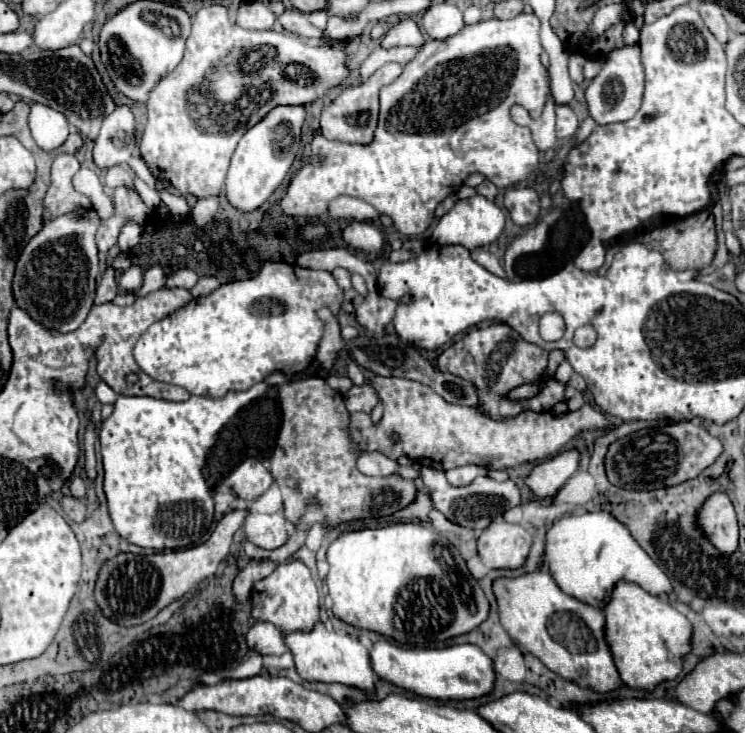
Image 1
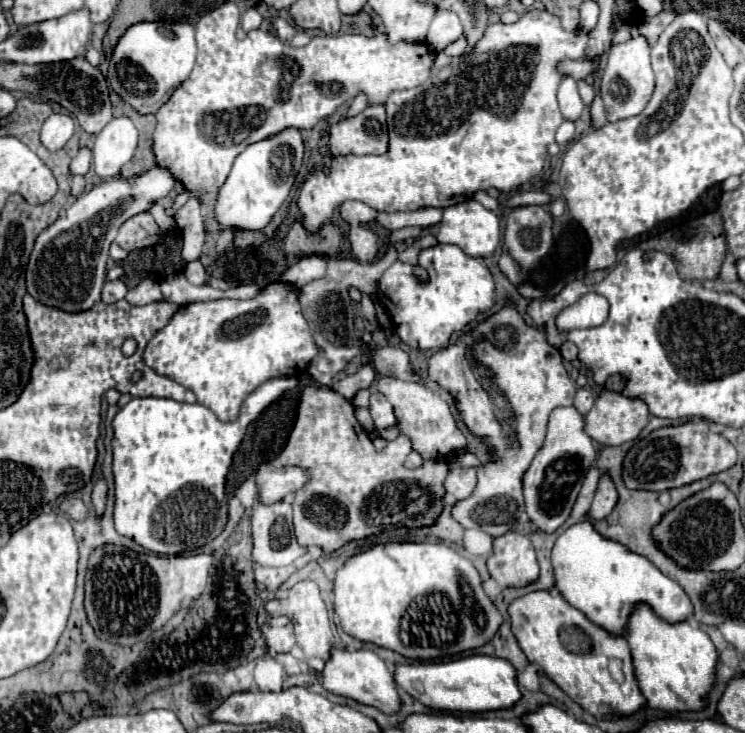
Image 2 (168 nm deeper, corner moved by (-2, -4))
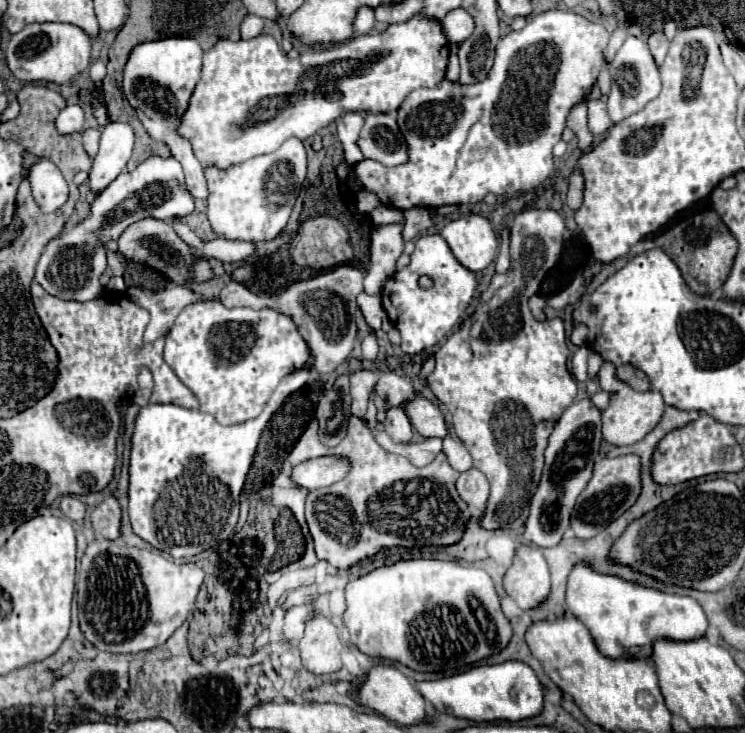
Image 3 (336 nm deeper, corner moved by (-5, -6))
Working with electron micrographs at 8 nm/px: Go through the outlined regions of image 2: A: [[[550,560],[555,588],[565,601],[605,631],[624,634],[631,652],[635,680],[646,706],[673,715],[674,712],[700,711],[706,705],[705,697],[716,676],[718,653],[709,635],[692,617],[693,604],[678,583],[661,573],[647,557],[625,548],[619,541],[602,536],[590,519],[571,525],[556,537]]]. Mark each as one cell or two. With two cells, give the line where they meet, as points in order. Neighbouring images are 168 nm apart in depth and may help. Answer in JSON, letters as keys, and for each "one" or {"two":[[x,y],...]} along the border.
{"A":{"two":[[691,616],[669,622],[644,602],[639,602],[628,614],[624,633]]}}

